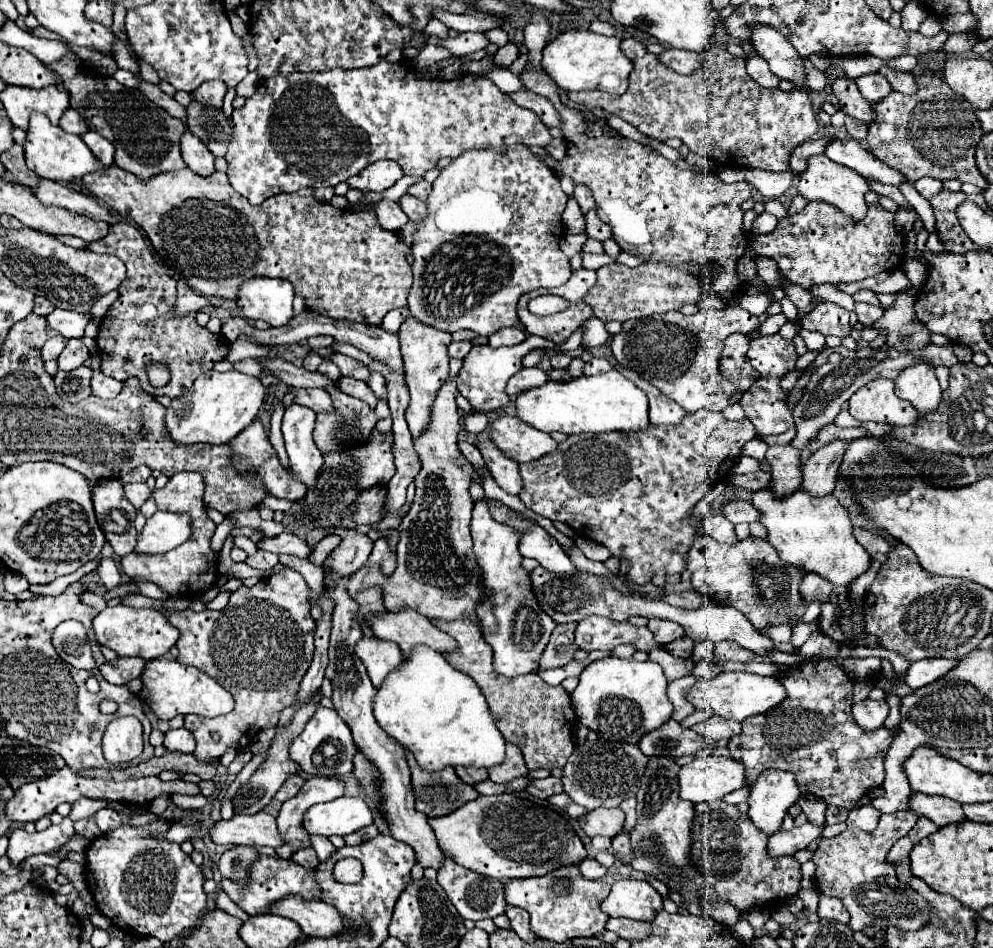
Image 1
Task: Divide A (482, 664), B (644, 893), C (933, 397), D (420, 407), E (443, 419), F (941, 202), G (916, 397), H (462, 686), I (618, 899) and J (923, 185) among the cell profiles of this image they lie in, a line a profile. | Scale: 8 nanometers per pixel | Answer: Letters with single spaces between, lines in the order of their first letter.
A
B I
C G
D
E
F
H
J

